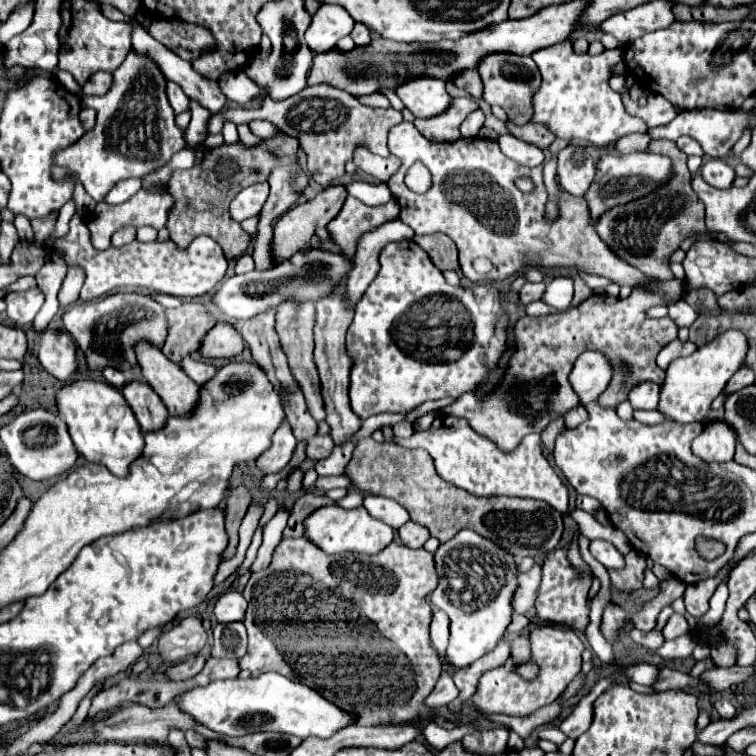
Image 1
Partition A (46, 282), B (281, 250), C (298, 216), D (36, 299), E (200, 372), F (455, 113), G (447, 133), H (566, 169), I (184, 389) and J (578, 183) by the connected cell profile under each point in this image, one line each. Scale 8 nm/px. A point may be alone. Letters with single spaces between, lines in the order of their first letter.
A
B C
D
E
F G
H J
I

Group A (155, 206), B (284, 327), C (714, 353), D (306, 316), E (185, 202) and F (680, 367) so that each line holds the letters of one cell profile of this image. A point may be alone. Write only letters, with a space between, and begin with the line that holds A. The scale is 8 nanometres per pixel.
A
B D
C F
E

